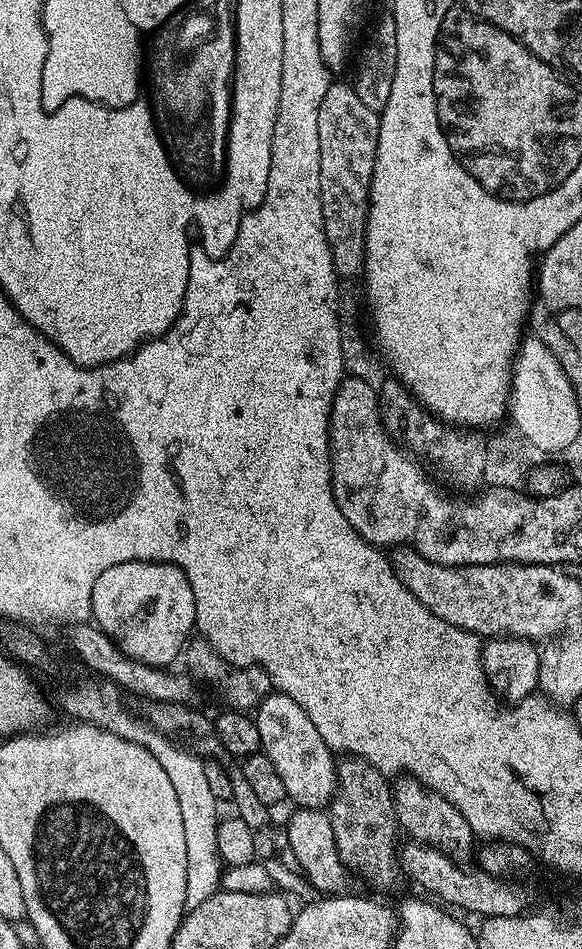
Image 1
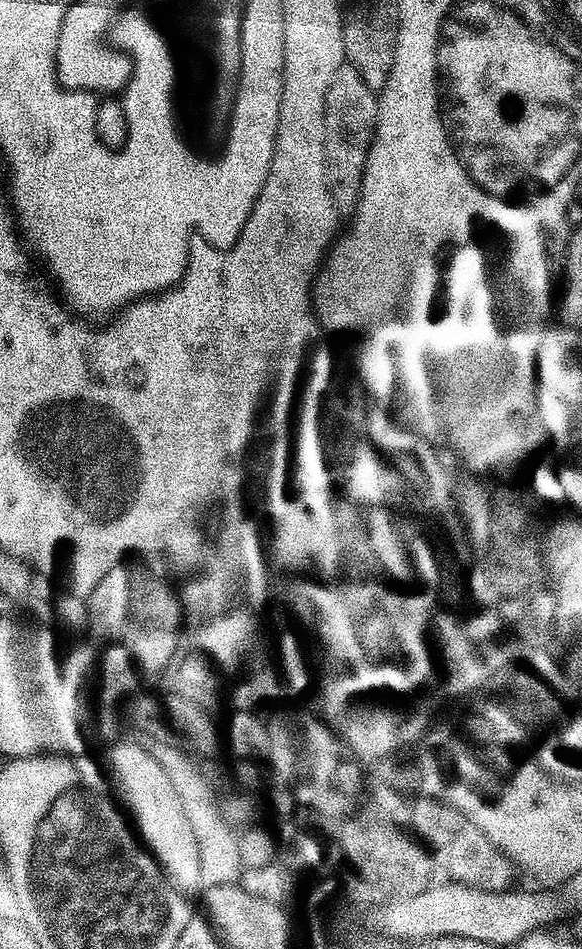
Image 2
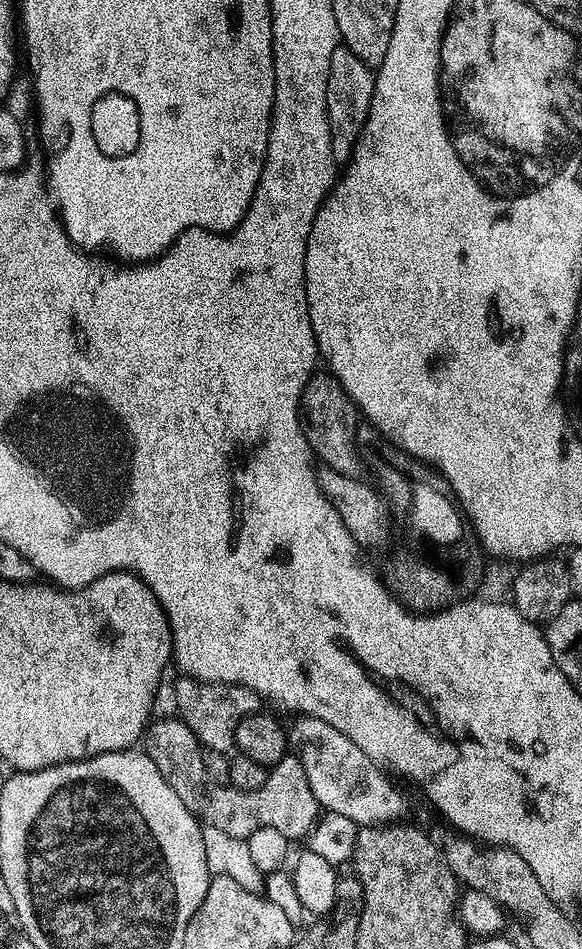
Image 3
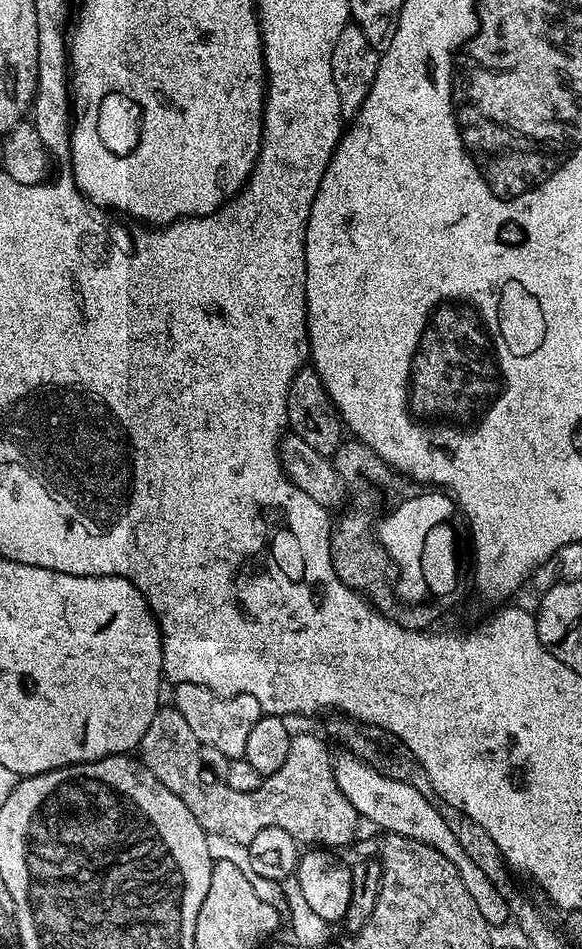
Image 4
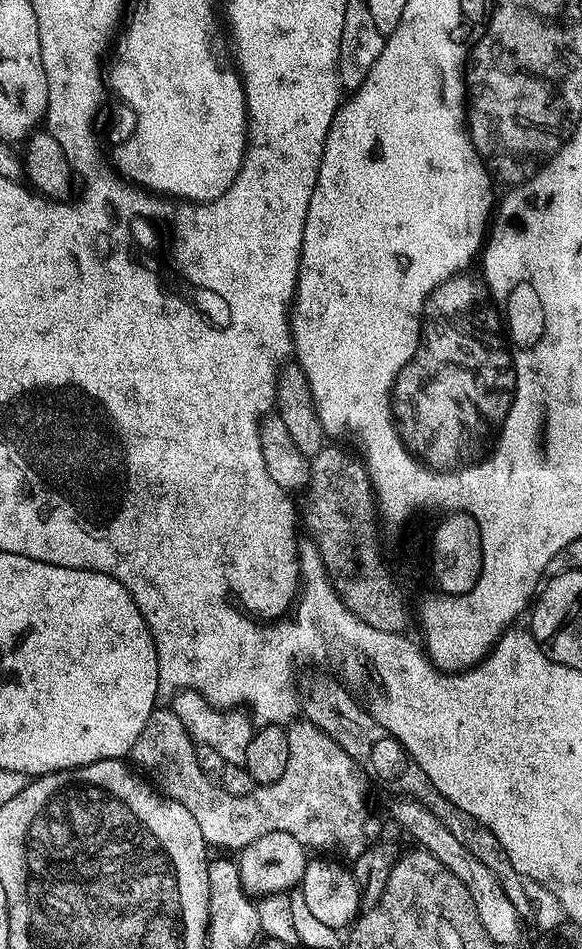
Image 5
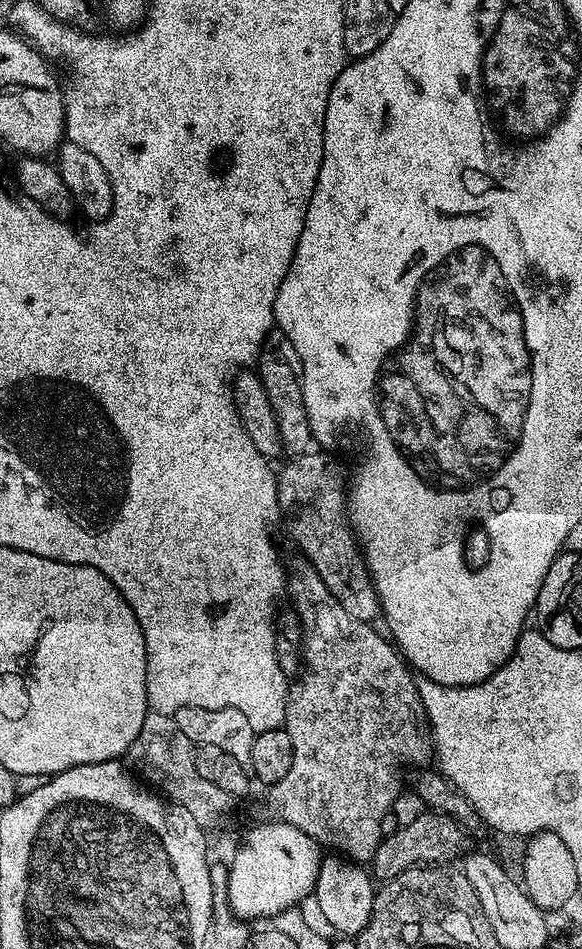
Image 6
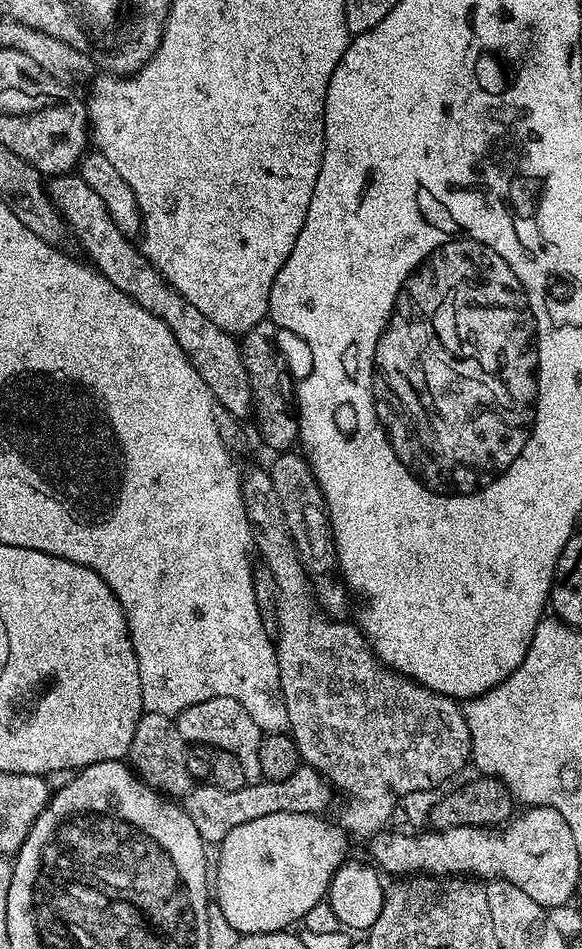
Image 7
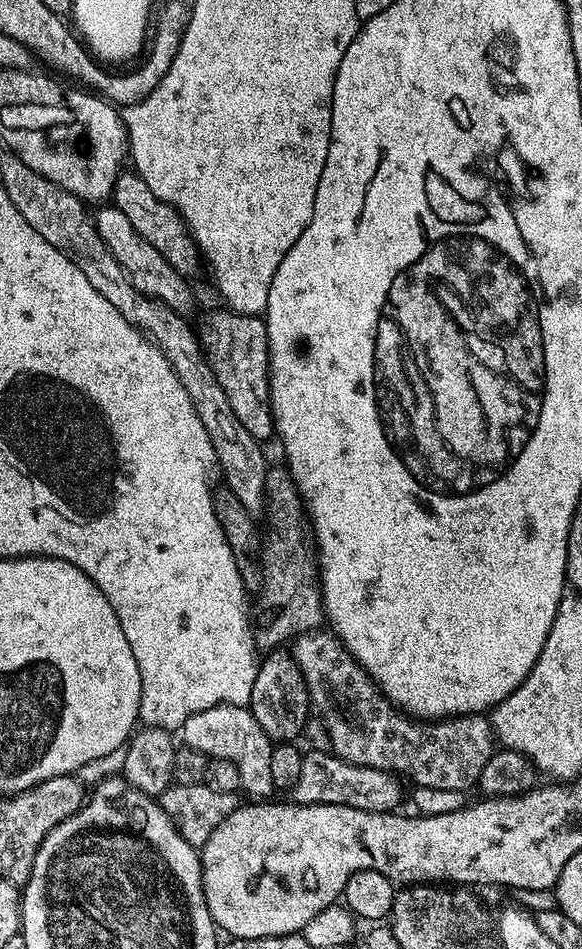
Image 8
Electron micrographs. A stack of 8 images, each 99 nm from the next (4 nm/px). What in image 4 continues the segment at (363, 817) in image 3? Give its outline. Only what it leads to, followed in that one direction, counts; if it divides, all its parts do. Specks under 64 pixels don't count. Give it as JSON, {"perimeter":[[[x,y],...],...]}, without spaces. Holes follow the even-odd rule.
{"perimeter":[[[347,750],[335,753],[332,773],[338,782],[338,790],[342,790],[344,797],[352,803],[357,816],[370,818],[385,833],[417,840],[438,850],[446,858],[450,858],[462,882],[466,882],[466,890],[470,890],[470,898],[474,898],[478,911],[482,913],[482,918],[489,926],[496,926],[503,920],[509,919],[508,904],[502,893],[492,885],[490,878],[486,878],[486,874],[482,874],[482,870],[478,870],[474,862],[470,862],[470,854],[466,854],[466,850],[458,846],[458,838],[454,838],[442,814],[438,814],[436,807],[426,802],[426,798],[422,798],[422,794],[418,794],[414,786],[406,786],[406,782],[394,782],[394,778],[386,778],[386,774],[378,774],[378,770],[374,770],[365,760],[360,760]]]}

